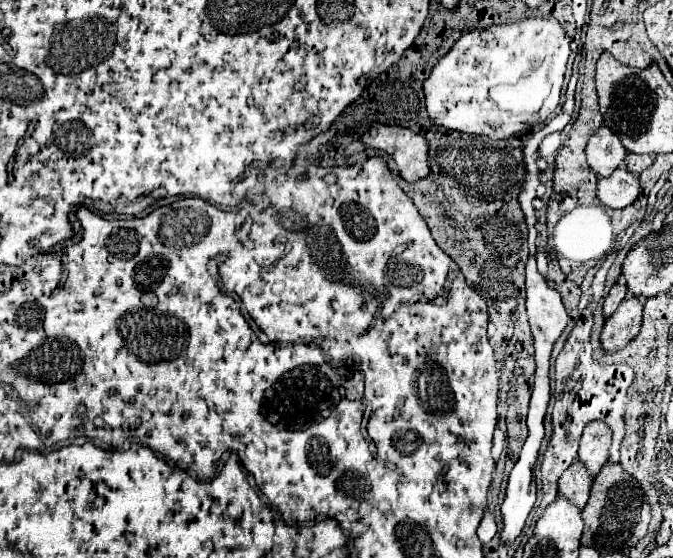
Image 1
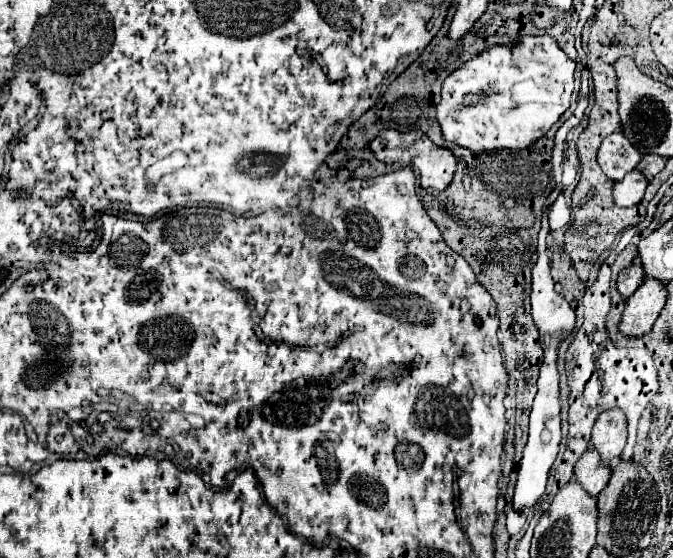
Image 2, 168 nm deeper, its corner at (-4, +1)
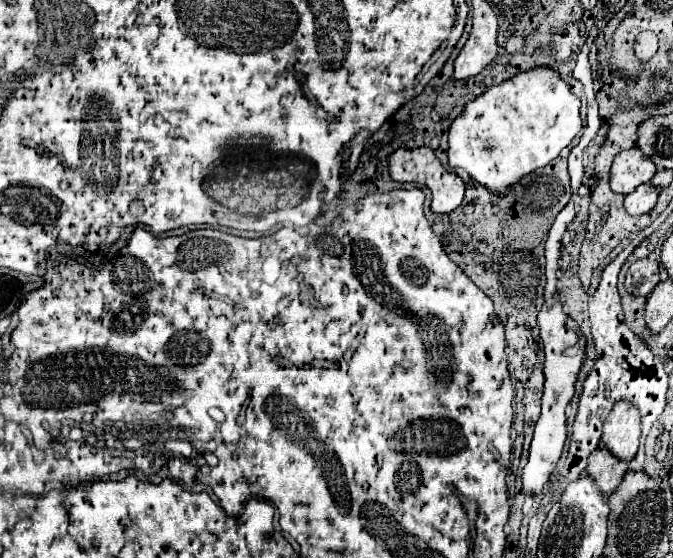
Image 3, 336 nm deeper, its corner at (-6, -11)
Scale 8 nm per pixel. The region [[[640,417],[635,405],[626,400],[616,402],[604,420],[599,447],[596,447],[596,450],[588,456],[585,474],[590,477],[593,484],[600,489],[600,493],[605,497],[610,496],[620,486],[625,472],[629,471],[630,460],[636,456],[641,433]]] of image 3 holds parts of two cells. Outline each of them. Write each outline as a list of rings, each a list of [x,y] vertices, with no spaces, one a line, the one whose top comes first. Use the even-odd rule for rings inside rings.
[[[626,400],[616,402],[603,424],[599,445],[617,460],[630,462],[636,456],[641,433],[641,419],[635,405]]]
[[[599,445],[588,456],[585,474],[600,489],[600,493],[608,497],[622,483],[625,472],[629,471],[628,464],[617,460],[607,448]]]

